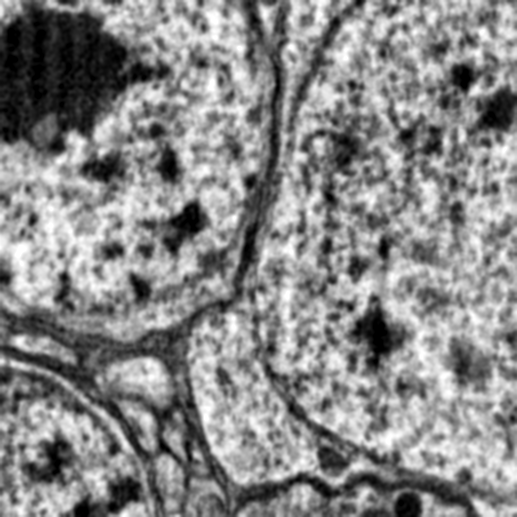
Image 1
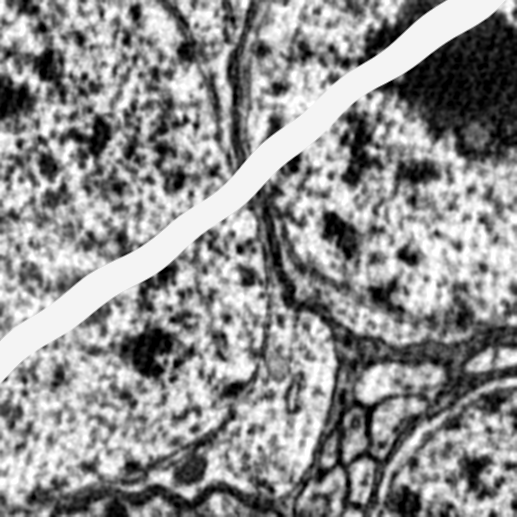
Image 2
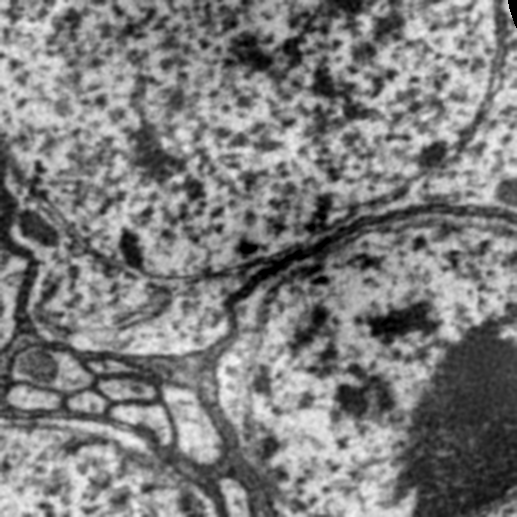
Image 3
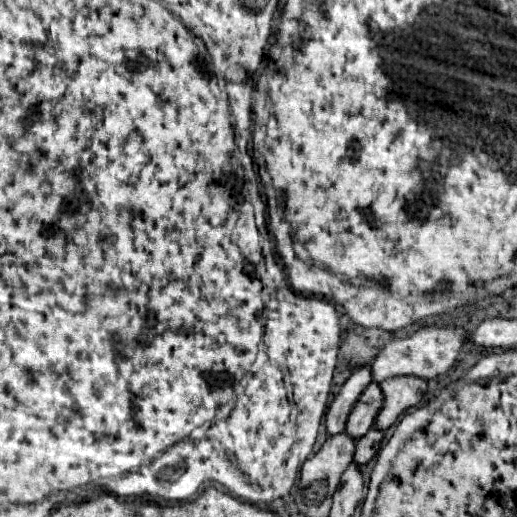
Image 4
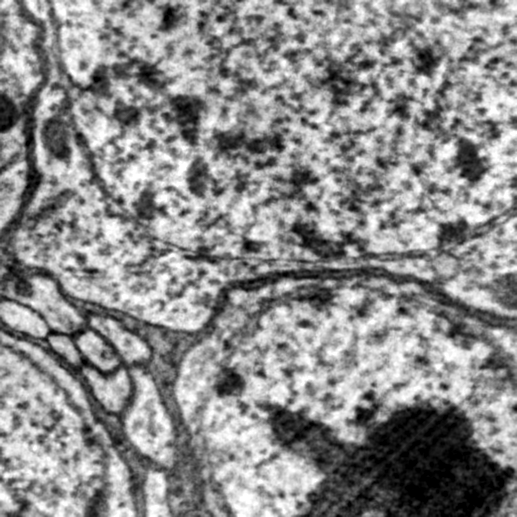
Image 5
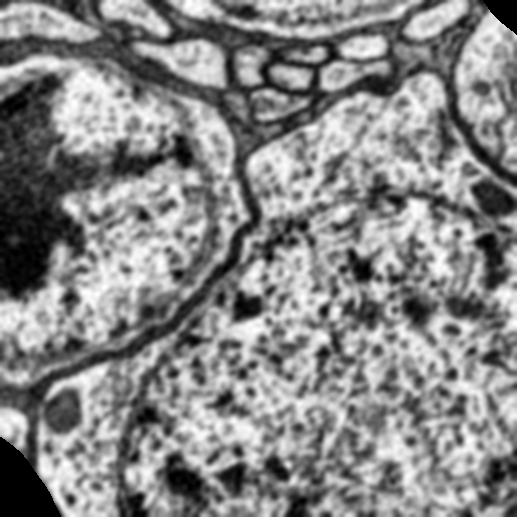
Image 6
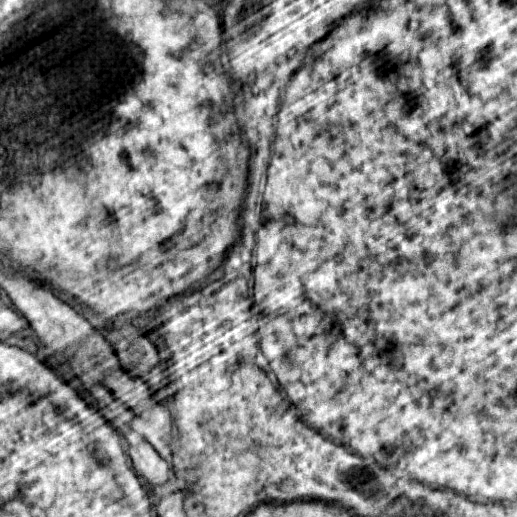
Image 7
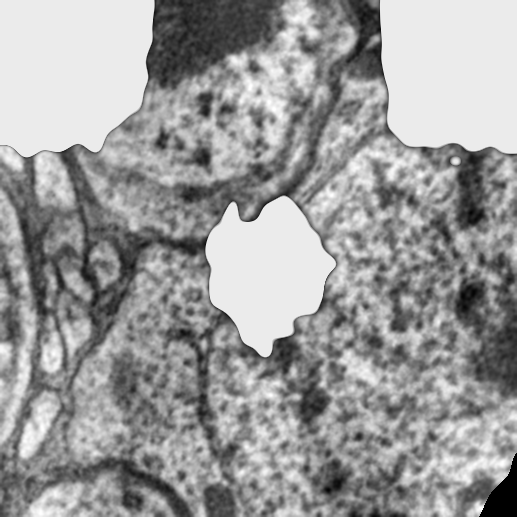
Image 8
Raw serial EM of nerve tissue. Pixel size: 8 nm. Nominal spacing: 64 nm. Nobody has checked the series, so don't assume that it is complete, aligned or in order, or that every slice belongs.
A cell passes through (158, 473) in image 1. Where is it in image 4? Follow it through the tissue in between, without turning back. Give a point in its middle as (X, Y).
(367, 447)

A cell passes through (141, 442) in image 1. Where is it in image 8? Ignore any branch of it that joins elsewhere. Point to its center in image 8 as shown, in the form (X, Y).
(62, 233)

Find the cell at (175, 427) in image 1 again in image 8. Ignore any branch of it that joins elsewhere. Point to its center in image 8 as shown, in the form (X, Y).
(75, 278)

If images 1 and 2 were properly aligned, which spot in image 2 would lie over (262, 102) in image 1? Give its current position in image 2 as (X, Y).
(245, 90)

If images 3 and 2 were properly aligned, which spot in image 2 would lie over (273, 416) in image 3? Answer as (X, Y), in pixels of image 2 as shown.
(422, 290)

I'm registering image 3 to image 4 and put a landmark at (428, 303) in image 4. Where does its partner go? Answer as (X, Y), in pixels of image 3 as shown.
(254, 434)

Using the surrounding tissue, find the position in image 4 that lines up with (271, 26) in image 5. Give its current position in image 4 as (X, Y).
(27, 279)

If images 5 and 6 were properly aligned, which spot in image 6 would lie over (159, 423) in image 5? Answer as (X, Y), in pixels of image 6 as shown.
(208, 73)

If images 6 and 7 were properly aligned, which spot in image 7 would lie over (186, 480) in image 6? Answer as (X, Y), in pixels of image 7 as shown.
(386, 64)

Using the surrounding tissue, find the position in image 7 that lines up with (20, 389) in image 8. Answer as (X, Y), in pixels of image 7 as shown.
(136, 501)

